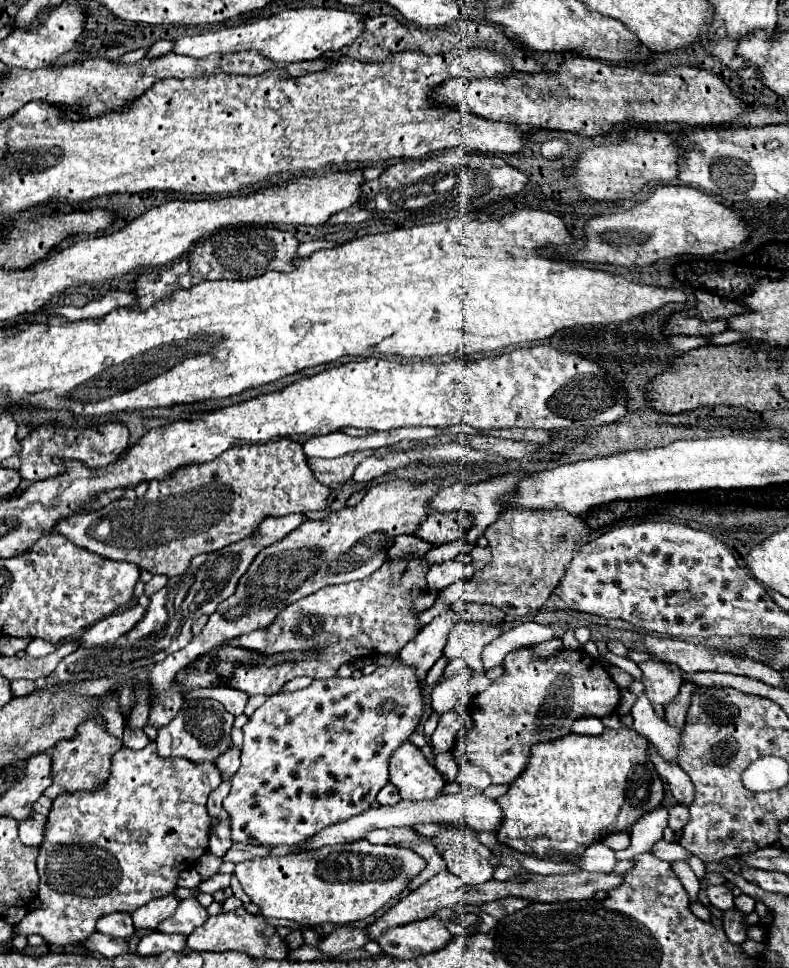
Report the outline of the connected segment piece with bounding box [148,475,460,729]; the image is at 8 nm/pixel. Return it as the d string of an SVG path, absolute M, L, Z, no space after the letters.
M446 475L422 483L408 479L390 479L372 485L358 505L330 511L328 517L320 521L308 519L282 541L260 551L240 579L236 593L218 605L216 613L210 615L202 633L198 637L192 637L192 641L184 649L168 655L164 661L156 663L156 667L150 669L148 681L152 685L152 709L148 723L160 729L168 725L184 705L182 693L172 685L180 669L184 669L196 657L218 649L226 641L268 627L276 619L276 613L292 605L292 601L300 601L328 585L350 583L372 575L386 561L392 541L398 535L414 533L420 527L420 521L428 517L428 511L432 511L428 501L442 487L454 485L458 481L458 475Z

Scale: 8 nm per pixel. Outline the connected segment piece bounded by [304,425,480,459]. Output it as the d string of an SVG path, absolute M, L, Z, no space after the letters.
M456 425L456 427L448 427L448 429L434 429L434 427L412 427L412 429L396 429L396 431L378 431L370 437L350 437L346 433L328 433L328 435L320 435L320 437L310 437L304 443L304 453L308 457L342 457L350 451L360 451L360 449L376 449L376 447L384 447L384 445L394 445L398 441L404 439L428 439L440 433L460 433L462 437L470 437L470 435L478 435L480 431L476 431L470 425Z

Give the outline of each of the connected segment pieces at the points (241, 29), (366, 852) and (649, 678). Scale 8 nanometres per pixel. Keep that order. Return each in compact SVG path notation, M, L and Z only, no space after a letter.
M286 9L266 19L258 19L256 23L244 23L234 27L224 27L210 33L184 35L172 39L174 53L188 57L208 57L212 53L238 53L244 49L256 49L262 57L268 57L276 63L294 63L294 61L310 61L322 57L328 51L340 51L346 45L352 45L354 39L364 29L364 17L358 13L342 11L342 9Z
M354 841L288 857L254 857L252 861L240 861L234 875L252 903L260 907L260 915L316 927L320 923L342 925L372 917L398 899L424 867L426 861L412 849Z
M646 661L640 663L640 669L644 673L642 683L646 687L646 695L652 705L666 707L672 701L676 701L682 687L682 671L678 665Z

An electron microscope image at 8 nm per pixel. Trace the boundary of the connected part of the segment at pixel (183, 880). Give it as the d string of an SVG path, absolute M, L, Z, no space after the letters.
M188 869L188 871L182 871L180 879L178 879L178 885L180 887L198 887L200 885L200 875L196 869Z

